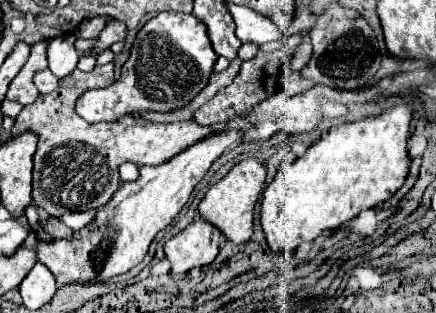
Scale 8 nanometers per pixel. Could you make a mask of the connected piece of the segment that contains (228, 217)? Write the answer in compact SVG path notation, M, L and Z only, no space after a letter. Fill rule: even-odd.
M245 158L239 164L235 164L217 184L213 184L207 194L203 196L199 204L199 216L223 230L227 240L235 244L243 244L253 234L253 214L255 204L261 198L261 192L265 190L265 178L267 178L267 166L265 162L257 158Z

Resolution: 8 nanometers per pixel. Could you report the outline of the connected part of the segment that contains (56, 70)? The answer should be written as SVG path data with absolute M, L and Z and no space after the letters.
M65 34L59 38L53 38L49 48L47 48L47 60L49 60L49 70L57 78L65 78L77 68L79 54L75 50L75 34Z

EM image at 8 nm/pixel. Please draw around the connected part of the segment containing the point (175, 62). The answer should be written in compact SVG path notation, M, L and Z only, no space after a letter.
M159 12L137 32L131 56L123 64L121 78L105 90L89 90L77 100L77 112L87 122L113 122L123 114L143 110L167 112L189 104L207 84L217 54L211 50L207 30L193 14Z

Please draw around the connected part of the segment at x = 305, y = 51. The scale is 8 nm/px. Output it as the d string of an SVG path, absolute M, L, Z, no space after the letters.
M301 32L300 35L302 37L302 43L297 48L296 53L294 54L291 62L289 63L289 67L293 71L300 71L301 68L303 68L307 64L313 52L309 33Z

